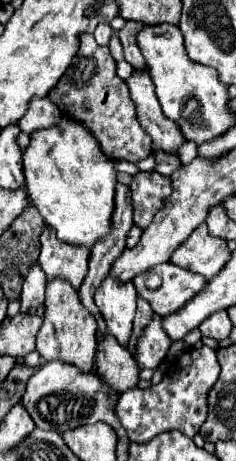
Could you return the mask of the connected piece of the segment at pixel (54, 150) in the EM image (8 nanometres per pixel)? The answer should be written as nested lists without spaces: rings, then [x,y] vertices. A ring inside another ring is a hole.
[[[64,116],[64,122],[60,122],[56,130],[38,130],[32,134],[22,160],[28,196],[44,222],[56,230],[60,242],[92,248],[112,232],[118,172],[84,126]]]

